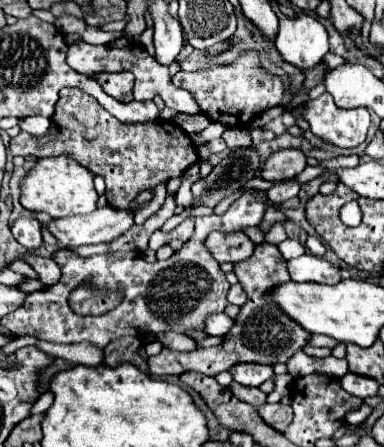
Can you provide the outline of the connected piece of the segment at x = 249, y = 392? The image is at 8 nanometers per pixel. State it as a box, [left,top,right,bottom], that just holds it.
[230,381,266,407]

